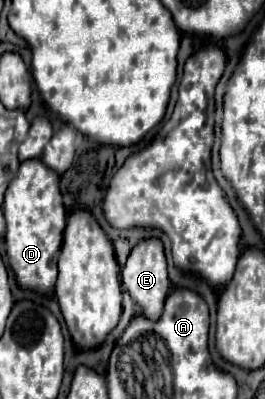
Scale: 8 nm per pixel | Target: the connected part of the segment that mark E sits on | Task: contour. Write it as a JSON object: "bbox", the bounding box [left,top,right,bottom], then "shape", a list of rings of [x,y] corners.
{"bbox":[121,239,171,321],"shape":[[[147,239],[147,241],[141,241],[139,245],[133,247],[125,269],[121,271],[121,279],[123,279],[125,291],[131,295],[131,299],[141,309],[141,315],[151,321],[161,319],[163,303],[165,303],[165,297],[169,295],[171,283],[167,277],[167,261],[165,261],[163,245],[159,239]]]}

